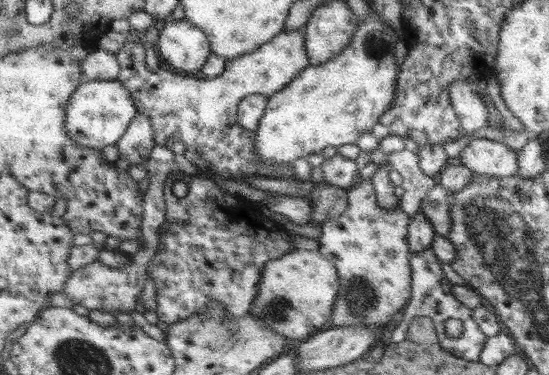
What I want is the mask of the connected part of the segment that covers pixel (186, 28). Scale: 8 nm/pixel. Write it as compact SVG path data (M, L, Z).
M186 19L166 22L156 44L162 58L182 74L200 74L213 53L204 30Z

